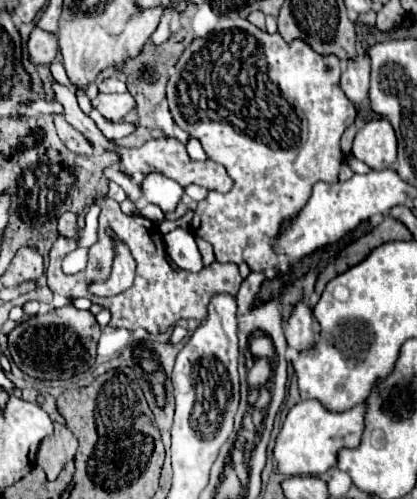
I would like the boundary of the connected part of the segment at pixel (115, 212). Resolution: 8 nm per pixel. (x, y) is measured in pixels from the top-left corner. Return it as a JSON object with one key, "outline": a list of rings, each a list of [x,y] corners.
{"outline":[[[105,199],[101,203],[101,215],[99,215],[99,241],[91,247],[97,247],[97,257],[107,253],[111,255],[111,241],[105,233],[107,227],[113,227],[113,231],[129,245],[135,261],[137,261],[137,275],[133,285],[115,295],[115,297],[95,297],[87,293],[85,285],[89,281],[87,273],[81,273],[81,297],[87,297],[91,303],[97,303],[105,309],[111,311],[111,327],[125,327],[129,331],[143,327],[149,333],[163,333],[167,331],[175,321],[179,319],[195,319],[203,321],[207,317],[207,305],[217,293],[227,293],[231,297],[237,295],[241,287],[241,275],[235,263],[211,263],[203,267],[199,273],[189,273],[181,269],[173,269],[167,261],[165,247],[163,247],[163,237],[157,229],[157,225],[143,215],[123,215],[119,209],[119,203]]]}

